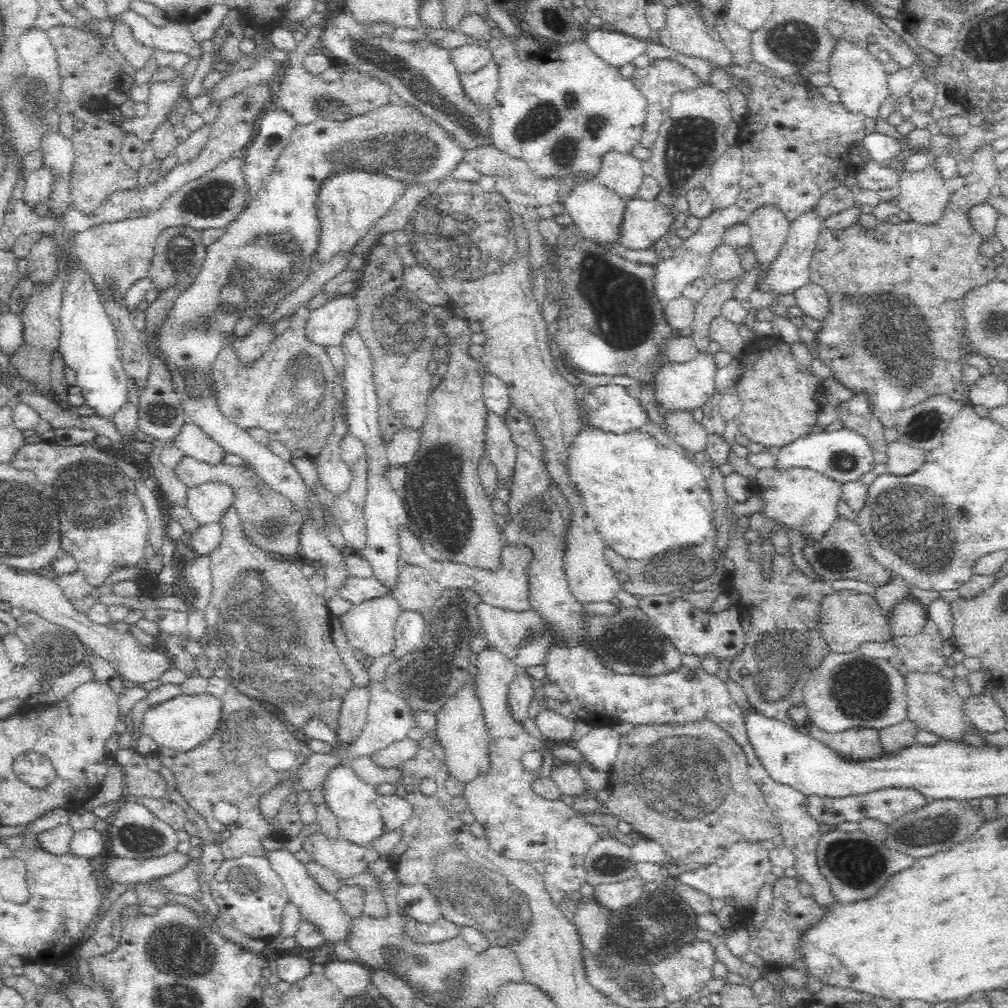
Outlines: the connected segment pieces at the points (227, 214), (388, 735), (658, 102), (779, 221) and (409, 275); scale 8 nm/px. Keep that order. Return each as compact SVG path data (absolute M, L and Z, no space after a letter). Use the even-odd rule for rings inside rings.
M238 158L225 161L204 176L183 184L172 192L158 210L146 216L128 218L118 223L98 224L82 233L76 233L72 237L74 251L80 257L80 263L94 277L102 300L106 285L116 283L116 291L125 294L137 280L147 276L157 239L165 229L187 227L202 233L202 230L208 228L225 229L230 222L236 221L252 200L252 190L248 189L242 166L244 162Z
M372 681L368 686L370 700L368 700L365 725L362 728L356 742L350 746L339 746L335 744L336 753L349 762L359 756L369 756L375 750L384 748L400 739L406 739L406 732L416 727L414 710L411 710L404 699L389 692L382 681Z
M664 57L663 59L651 60L644 68L636 68L631 80L636 88L647 98L647 124L645 125L645 130L639 145L645 149L650 149L658 137L660 126L668 118L671 118L671 101L673 95L676 92L680 92L680 90L688 90L688 88L698 86L698 84L701 84L701 77L697 76L684 63L680 63L676 59Z
M764 206L758 208L747 221L747 226L751 235L749 248L755 256L757 272L760 272L757 278L763 280L766 279L764 272L770 270L772 262L786 244L790 223L775 206Z
M416 264L410 267L404 267L402 274L403 286L414 296L428 303L430 306L447 306L447 296L440 290L436 279L428 272L428 269L422 268Z

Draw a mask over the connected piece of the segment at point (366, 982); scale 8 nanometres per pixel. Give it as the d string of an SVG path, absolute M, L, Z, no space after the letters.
M330 961L325 964L324 976L334 983L345 997L360 997L372 984L373 970L369 965L356 961Z

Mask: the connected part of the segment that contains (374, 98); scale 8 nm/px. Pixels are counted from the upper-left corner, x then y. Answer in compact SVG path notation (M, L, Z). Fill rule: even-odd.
M315 25L308 29L303 37L300 37L297 47L293 51L287 52L287 68L281 73L283 82L275 87L275 100L268 110L286 108L295 118L297 125L311 124L321 119L326 119L325 108L323 105L338 105L342 108L342 113L350 117L363 116L376 108L386 106L393 95L393 89L380 77L359 72L350 65L336 82L324 82L319 76L315 76L305 69L303 58L306 53L318 50L321 46L322 25Z

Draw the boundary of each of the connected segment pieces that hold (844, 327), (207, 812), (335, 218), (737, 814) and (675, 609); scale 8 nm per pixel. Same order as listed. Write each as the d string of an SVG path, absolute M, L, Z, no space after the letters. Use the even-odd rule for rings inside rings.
M992 143L986 144L975 156L972 161L973 168L965 177L965 185L958 192L954 192L946 206L943 220L938 225L932 227L924 227L918 223L901 222L898 225L888 223L878 224L876 229L864 229L859 225L853 225L842 231L832 231L828 228L820 230L818 239L816 239L813 255L809 264L811 282L820 285L826 291L828 300L830 300L830 313L820 324L819 330L815 332L817 343L815 352L822 362L830 369L831 376L844 386L854 391L854 394L864 391L868 393L870 399L870 408L872 413L876 415L885 428L895 428L897 416L902 410L912 408L924 400L928 400L930 396L947 396L956 402L962 402L968 405L969 397L967 396L967 386L962 378L962 366L964 361L962 351L960 350L960 329L956 326L956 322L962 315L964 304L964 296L966 296L973 288L988 284L994 280L996 265L993 264L991 258L980 253L980 246L984 242L983 237L975 230L975 226L971 222L971 209L978 204L986 203L990 198L990 188L1000 182L997 176L997 168L995 164L994 150Z
M230 684L221 700L223 716L220 718L220 726L214 735L210 735L207 742L186 752L158 746L151 756L172 772L178 792L206 820L212 832L230 830L230 838L218 844L224 859L238 858L242 855L266 857L268 845L281 845L302 832L304 824L300 819L300 808L305 791L290 791L277 808L275 817L266 817L260 809L260 798L270 790L292 782L294 772L275 773L268 766L265 756L276 749L291 750L296 754L297 764L302 765L307 760L305 747L292 734L293 728L290 725L270 714L265 710L266 706L262 706L258 700L244 696L235 685ZM221 800L238 808L239 815L234 823L225 825L214 817L214 806Z
M352 170L334 174L330 180L326 180L318 194L319 216L323 230L320 236L320 248L316 252L317 262L328 260L337 252L349 251L366 236L366 232L380 218L391 210L396 200L404 196L404 192L406 192L405 183L377 172Z
M711 720L684 721L678 724L672 722L668 724L650 723L634 725L630 732L619 737L619 751L617 759L610 770L609 782L610 787L608 789L610 796L606 801L600 802L595 795L597 792L594 792L594 796L590 800L586 800L581 792L574 797L571 807L575 811L580 810L580 812L608 812L608 814L618 816L620 820L628 822L632 830L641 836L658 842L664 849L664 852L672 857L672 859L682 861L680 866L692 863L708 865L713 860L716 860L716 858L724 856L726 851L736 842L760 843L764 840L771 840L773 837L781 834L781 828L774 811L768 806L765 796L755 783L755 780L752 780L752 776L749 775L748 759L745 756L744 750L726 730Z
M669 595L646 596L639 600L639 608L668 636L672 644L682 654L696 656L700 660L714 658L718 664L733 662L744 652L747 643L746 628L741 624L740 609L731 606L730 610L709 613L695 608L682 598Z

